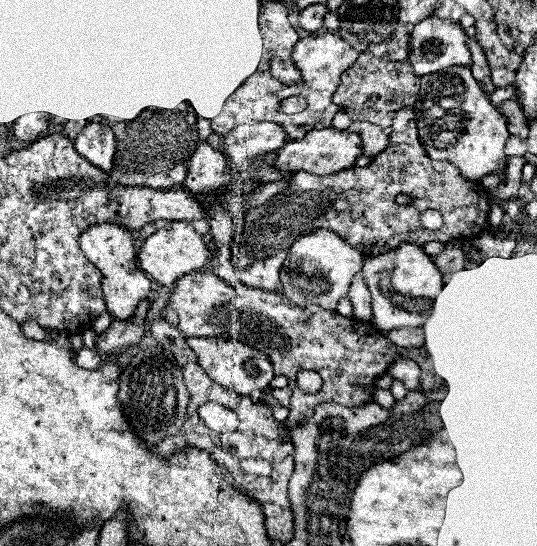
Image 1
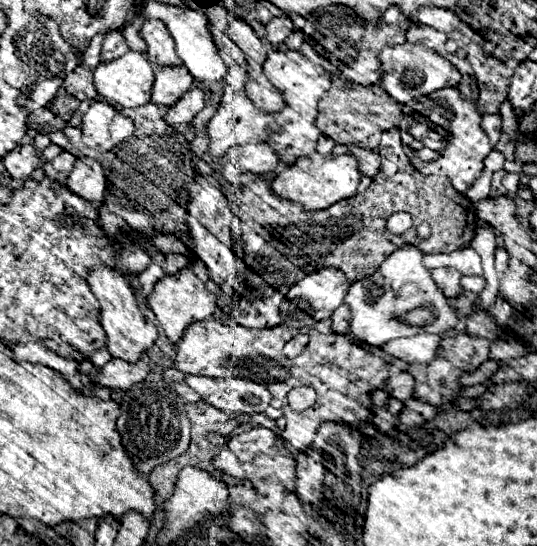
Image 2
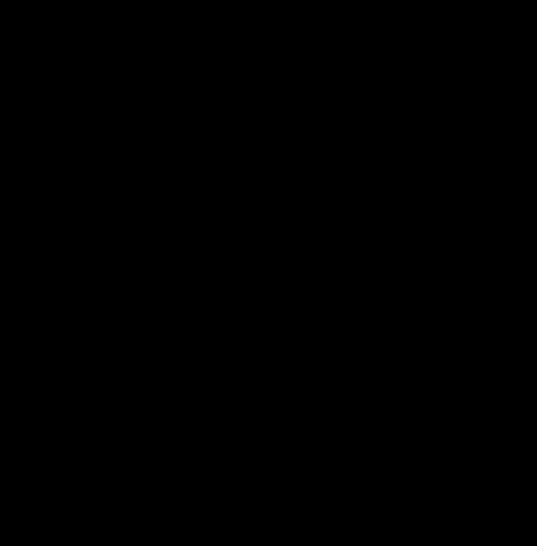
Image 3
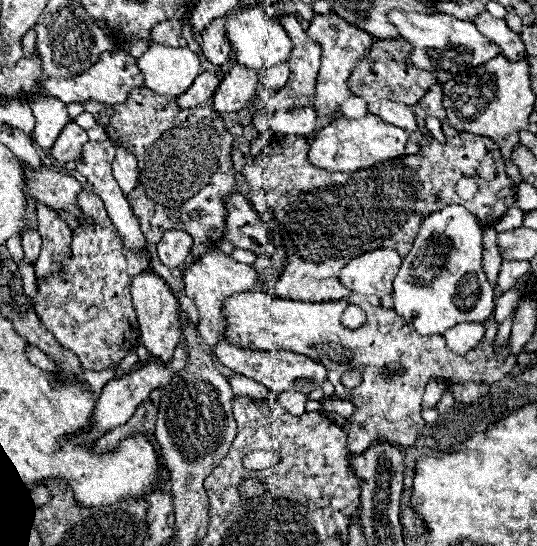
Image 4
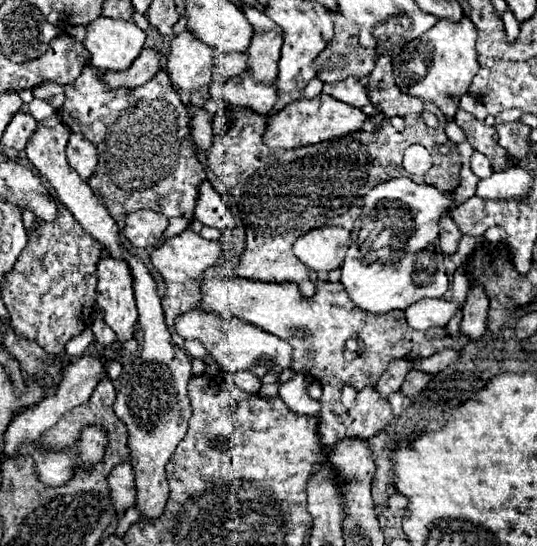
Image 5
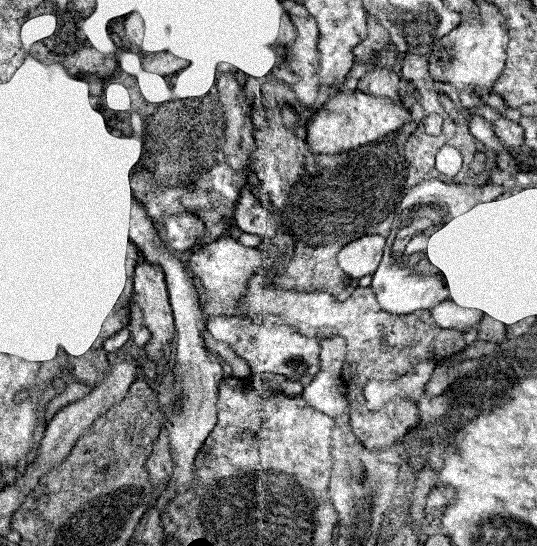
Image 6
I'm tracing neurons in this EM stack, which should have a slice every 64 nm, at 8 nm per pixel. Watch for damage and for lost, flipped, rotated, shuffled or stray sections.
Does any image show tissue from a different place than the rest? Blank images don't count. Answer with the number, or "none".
none

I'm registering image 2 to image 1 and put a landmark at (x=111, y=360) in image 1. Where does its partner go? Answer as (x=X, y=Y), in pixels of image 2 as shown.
(x=111, y=390)

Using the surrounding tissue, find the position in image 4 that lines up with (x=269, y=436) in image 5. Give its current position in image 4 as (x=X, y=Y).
(x=308, y=450)

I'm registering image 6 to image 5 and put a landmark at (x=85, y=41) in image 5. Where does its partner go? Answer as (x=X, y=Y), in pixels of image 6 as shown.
(x=123, y=31)

